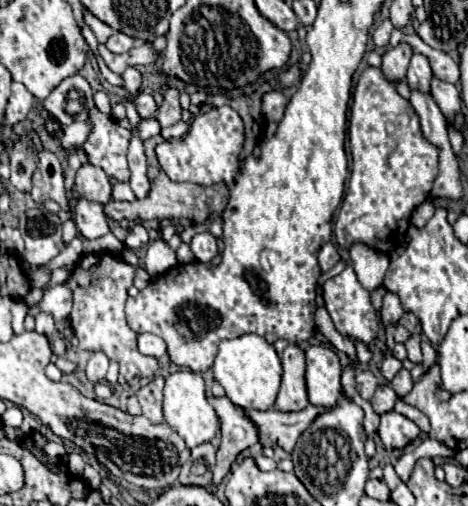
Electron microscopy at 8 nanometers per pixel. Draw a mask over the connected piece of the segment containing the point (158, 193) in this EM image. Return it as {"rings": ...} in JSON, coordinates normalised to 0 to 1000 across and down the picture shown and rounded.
{"rings":[[[329,269],[321,277],[308,277],[308,292],[312,292],[312,304],[316,304],[316,352],[321,352],[321,364],[325,364],[325,375],[321,383],[308,391],[308,395],[286,395],[286,399],[248,399],[248,395],[235,395],[226,407],[222,407],[222,419],[244,431],[244,435],[350,435],[350,431],[363,431],[363,435],[385,435],[385,431],[397,431],[397,435],[410,435],[415,443],[432,443],[440,431],[457,427],[462,419],[470,423],[483,403],[487,403],[487,368],[483,364],[457,364],[449,372],[440,368],[423,368],[423,364],[402,364],[402,360],[368,360],[350,336],[342,336],[342,324],[338,324],[338,312],[333,312],[333,300],[329,292],[346,281],[346,269]]]}

